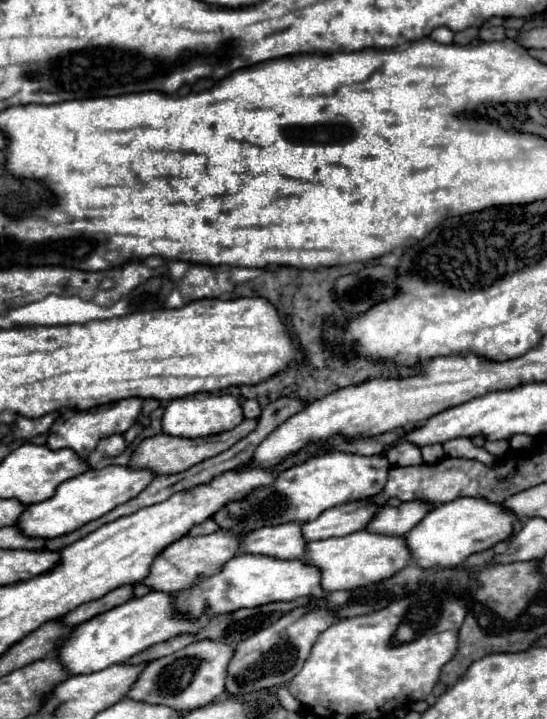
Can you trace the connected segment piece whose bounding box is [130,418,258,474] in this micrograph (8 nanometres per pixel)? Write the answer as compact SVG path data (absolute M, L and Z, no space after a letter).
M242 420L236 428L222 432L222 434L214 434L214 436L206 436L206 438L180 438L180 436L168 436L168 434L158 434L152 438L144 438L138 448L132 454L130 466L152 466L152 470L156 470L156 474L178 474L184 472L188 468L192 468L194 464L200 464L206 458L218 456L220 452L232 448L238 440L246 438L250 432L254 432L258 426L258 420Z

